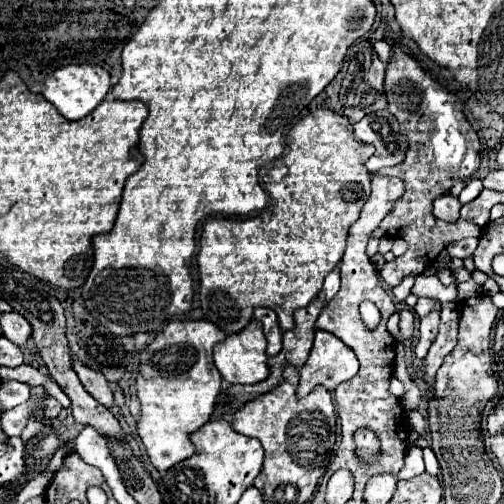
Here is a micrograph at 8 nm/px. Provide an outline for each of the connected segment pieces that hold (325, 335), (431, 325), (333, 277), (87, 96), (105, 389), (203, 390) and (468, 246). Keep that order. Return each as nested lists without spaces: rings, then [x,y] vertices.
[[[316,331],[316,339],[308,361],[300,369],[298,397],[306,397],[316,385],[334,391],[340,383],[352,379],[358,373],[358,359],[350,347],[346,347],[336,335],[328,331]]]
[[[436,311],[420,319],[420,339],[418,339],[418,345],[414,347],[416,357],[420,359],[426,357],[430,345],[434,343],[434,337],[438,335],[438,325],[440,325],[440,315]]]
[[[334,269],[332,273],[326,275],[324,287],[322,287],[322,291],[316,295],[316,299],[328,303],[328,301],[332,301],[332,297],[338,293],[338,289],[340,289],[340,275],[338,275],[338,269]]]
[[[66,65],[48,75],[44,85],[46,89],[42,91],[42,95],[60,111],[60,115],[64,115],[68,121],[78,121],[104,101],[110,89],[110,73],[98,65]]]
[[[74,359],[74,369],[76,369],[76,373],[78,373],[82,385],[88,389],[88,393],[90,393],[94,399],[98,399],[104,407],[110,409],[110,407],[114,405],[114,395],[112,395],[112,391],[110,391],[110,387],[108,387],[106,377],[102,377],[102,373],[98,373],[98,371],[88,369],[86,365],[82,365],[82,363],[76,361],[76,359]]]
[[[170,321],[168,327],[156,335],[156,339],[142,351],[140,355],[140,371],[136,377],[138,399],[142,405],[138,419],[138,435],[146,445],[148,457],[156,469],[168,469],[182,459],[188,459],[194,453],[194,443],[190,435],[206,425],[214,413],[218,397],[222,393],[222,375],[212,361],[212,349],[226,339],[222,329],[212,325],[210,321]]]
[[[462,239],[462,241],[456,241],[456,243],[450,243],[446,247],[446,251],[450,253],[450,257],[460,257],[460,259],[466,259],[466,257],[472,257],[472,253],[476,251],[476,245],[478,245],[478,239]]]

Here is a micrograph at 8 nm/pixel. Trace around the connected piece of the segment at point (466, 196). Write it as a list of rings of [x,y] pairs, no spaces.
[[[470,179],[470,181],[466,183],[466,187],[462,189],[462,193],[458,195],[458,199],[460,199],[462,203],[468,203],[468,201],[476,199],[476,197],[480,195],[480,191],[482,191],[482,189],[484,189],[482,179]]]

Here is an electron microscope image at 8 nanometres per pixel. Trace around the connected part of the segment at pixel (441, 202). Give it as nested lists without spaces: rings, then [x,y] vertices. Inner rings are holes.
[[[442,195],[442,197],[436,197],[434,199],[434,217],[436,219],[442,219],[442,221],[458,221],[458,211],[460,211],[460,201],[452,195]]]

